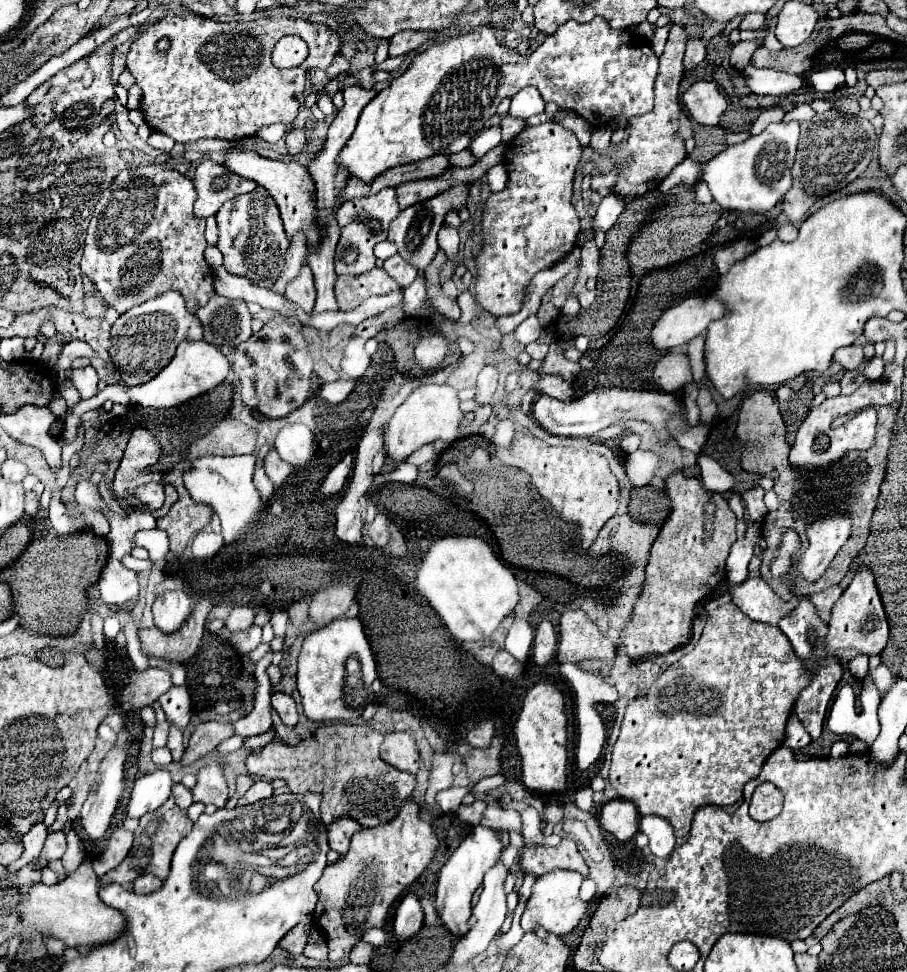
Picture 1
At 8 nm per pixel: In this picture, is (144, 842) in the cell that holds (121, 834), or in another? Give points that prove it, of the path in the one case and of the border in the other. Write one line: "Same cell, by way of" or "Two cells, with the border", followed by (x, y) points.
Two cells, with the border (100, 877), (104, 876), (107, 872), (113, 870), (113, 868), (116, 868), (123, 860), (125, 860), (127, 854), (131, 851), (135, 833)

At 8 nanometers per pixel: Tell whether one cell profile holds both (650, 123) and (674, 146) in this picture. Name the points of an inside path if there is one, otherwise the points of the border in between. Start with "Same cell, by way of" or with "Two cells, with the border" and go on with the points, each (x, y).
Same cell, by way of (656, 141)

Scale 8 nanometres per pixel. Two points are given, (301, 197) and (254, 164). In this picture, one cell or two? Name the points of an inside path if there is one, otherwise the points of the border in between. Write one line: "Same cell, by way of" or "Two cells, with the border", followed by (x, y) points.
Same cell, by way of (277, 182)

